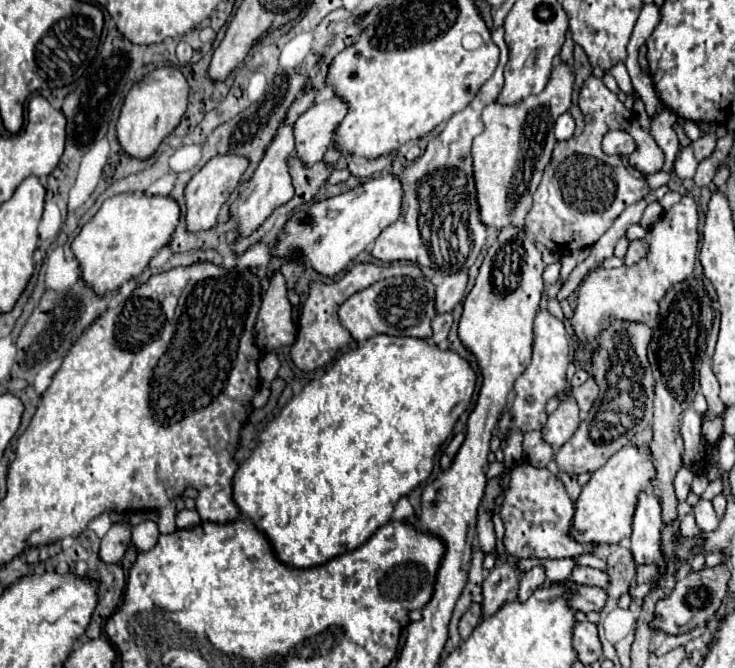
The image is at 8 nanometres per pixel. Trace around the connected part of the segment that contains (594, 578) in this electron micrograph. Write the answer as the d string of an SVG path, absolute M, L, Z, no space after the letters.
M580 565L572 569L570 579L580 581L582 585L596 585L596 587L604 587L608 583L608 575L604 571L598 571L592 567L580 567Z

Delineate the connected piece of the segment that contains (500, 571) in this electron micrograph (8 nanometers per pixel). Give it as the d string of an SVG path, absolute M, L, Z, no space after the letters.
M498 563L482 583L482 619L494 615L504 603L516 599L520 575L512 563Z

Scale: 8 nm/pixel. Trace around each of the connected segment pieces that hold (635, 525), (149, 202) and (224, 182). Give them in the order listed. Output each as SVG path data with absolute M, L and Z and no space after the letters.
M640 493L632 519L632 555L636 563L660 563L660 501L650 493Z
M122 193L106 199L100 211L80 229L80 233L72 241L72 253L80 263L80 279L98 297L104 297L120 289L122 283L138 277L148 267L148 261L170 241L178 225L178 219L180 207L170 197L146 197L144 193Z
M228 153L224 157L214 157L212 161L208 161L188 181L184 195L186 195L186 229L190 233L198 233L198 231L206 231L206 229L214 227L220 207L226 203L230 193L236 189L246 167L248 167L248 161L244 161L244 157L236 157L234 153Z

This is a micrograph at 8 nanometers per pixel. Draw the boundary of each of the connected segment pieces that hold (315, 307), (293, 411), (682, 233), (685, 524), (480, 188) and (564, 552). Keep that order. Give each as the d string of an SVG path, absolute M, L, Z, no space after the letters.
M358 263L350 267L342 277L338 277L332 283L312 283L310 295L301 308L300 327L294 345L290 347L290 357L294 365L302 371L314 371L318 367L324 367L335 355L352 341L350 333L340 325L338 321L338 309L340 305L352 297L354 293L370 287L372 283L386 279L386 277L422 277L422 271L416 265L374 265L374 263Z
M374 335L364 345L360 345L358 349L342 355L332 365L332 369L324 373L322 379L310 381L298 395L294 395L284 405L282 413L278 417L274 417L264 427L264 431L258 435L258 441L256 441L252 455L244 463L240 463L240 467L238 467L238 471L232 479L232 499L234 499L236 507L240 509L240 513L246 515L254 523L254 527L264 533L264 537L272 545L276 559L282 561L284 565L290 565L290 567L296 567L296 569L308 569L308 567L322 565L324 561L330 561L332 557L338 557L340 553L348 553L356 547L360 547L364 541L368 541L368 537L380 525L390 521L394 505L398 503L400 497L408 495L414 487L418 487L420 483L424 483L428 479L432 465L434 465L434 455L436 455L438 447L452 433L458 417L466 411L466 407L472 399L472 393L474 393L474 385L476 385L474 371L454 351L450 351L450 349L440 351L436 345L430 345L424 339Z
M684 195L672 209L668 209L662 219L648 229L646 241L650 243L650 255L640 259L632 267L592 269L578 287L578 299L572 317L568 319L576 337L586 343L604 329L602 321L654 321L658 315L658 303L662 301L666 289L674 283L686 281L694 271L694 261L698 253L698 205L690 195Z
M688 513L682 521L680 521L680 531L686 539L694 539L696 535L700 535L700 529L696 527L696 521L694 521L694 515Z
M556 63L546 89L540 95L530 95L516 105L504 107L490 103L482 111L484 133L472 143L474 157L474 181L480 221L486 227L518 227L526 231L524 219L532 207L532 193L536 191L542 171L550 161L552 147L556 143L554 123L556 117L570 109L574 73L570 65Z
M518 461L514 467L508 469L508 477L510 477L510 483L506 491L500 485L500 477L494 477L488 481L484 503L486 503L486 509L494 513L496 497L502 495L500 519L504 521L504 527L506 527L504 547L512 557L562 559L562 557L578 557L594 549L594 545L580 545L578 541L572 541L570 523L574 515L574 503L570 501L564 489L564 483L556 473L544 467L534 467L528 461Z

